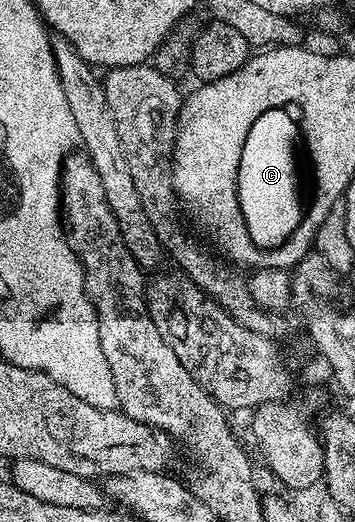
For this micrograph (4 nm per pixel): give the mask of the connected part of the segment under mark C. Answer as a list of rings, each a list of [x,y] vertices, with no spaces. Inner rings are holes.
[[[277,112],[267,113],[259,124],[252,128],[251,140],[247,140],[247,152],[243,153],[243,188],[247,188],[247,224],[242,231],[245,236],[251,239],[249,242],[250,250],[269,250],[279,252],[299,228],[303,228],[303,220],[311,216],[311,208],[315,208],[314,192],[317,186],[309,186],[313,182],[322,180],[320,171],[312,165],[307,169],[307,176],[295,168],[295,160],[299,160],[299,140],[295,140],[295,124],[291,120],[283,120],[283,114]]]

